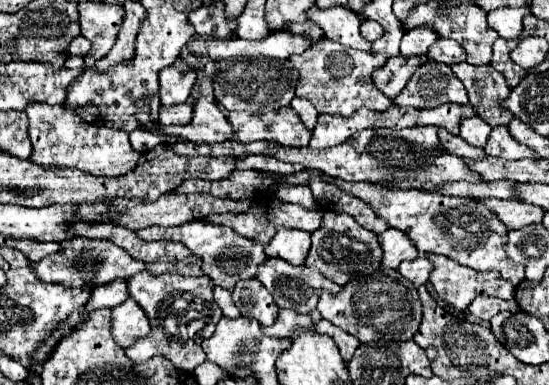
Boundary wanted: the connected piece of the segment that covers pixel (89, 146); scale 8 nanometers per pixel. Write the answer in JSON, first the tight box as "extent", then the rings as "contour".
{"extent":[25,103,141,177],"contour":[[[31,103],[27,105],[25,111],[31,121],[29,139],[33,143],[33,153],[29,159],[39,167],[59,167],[59,169],[71,167],[99,177],[119,177],[131,171],[139,161],[141,153],[133,151],[127,133],[121,129],[87,125],[79,121],[79,117],[63,105]]]}

